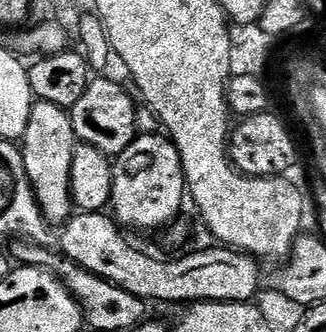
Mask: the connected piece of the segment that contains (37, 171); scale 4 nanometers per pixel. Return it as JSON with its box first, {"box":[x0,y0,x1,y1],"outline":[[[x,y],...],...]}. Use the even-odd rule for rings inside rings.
{"box":[19,100,78,226],"outline":[[[37,100],[34,103],[31,118],[27,118],[27,130],[20,138],[19,147],[23,154],[23,166],[27,170],[27,178],[31,182],[41,212],[45,215],[45,221],[50,226],[64,226],[74,219],[75,209],[71,194],[71,158],[75,158],[78,143],[77,135],[73,129],[73,117],[66,109],[42,100]]]}

